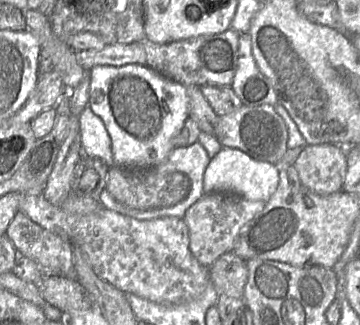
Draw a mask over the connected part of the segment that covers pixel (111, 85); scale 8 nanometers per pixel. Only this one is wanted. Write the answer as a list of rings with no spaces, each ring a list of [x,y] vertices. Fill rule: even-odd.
[[[141,64],[93,67],[90,70],[88,106],[103,121],[111,138],[113,166],[129,170],[146,170],[165,161],[174,149],[173,139],[189,118],[186,87]]]

